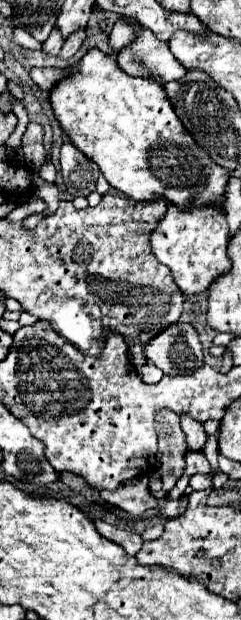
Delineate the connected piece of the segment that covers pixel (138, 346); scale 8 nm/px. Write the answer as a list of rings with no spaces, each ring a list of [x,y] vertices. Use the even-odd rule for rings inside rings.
[[[134,343],[134,345],[130,347],[130,361],[132,361],[136,367],[148,363],[148,359],[144,357],[144,345],[142,345],[142,343]]]

